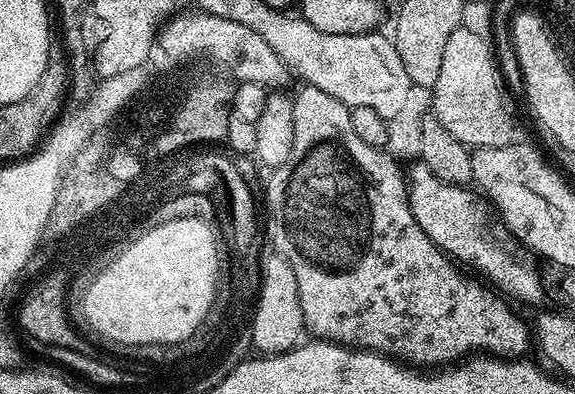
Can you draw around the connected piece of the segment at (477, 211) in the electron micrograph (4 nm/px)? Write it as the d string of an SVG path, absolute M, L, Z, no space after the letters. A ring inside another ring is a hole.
M421 161L412 163L415 164L411 168L408 166L405 171L409 209L413 213L413 221L421 225L425 237L429 237L429 241L433 241L433 245L441 248L443 254L452 260L476 267L492 283L490 284L492 288L500 287L495 289L502 292L504 296L512 295L521 303L541 302L543 299L542 277L535 272L535 267L526 259L528 258L526 254L518 255L511 248L510 238L502 239L490 227L493 211L488 200L466 186L441 181L441 177L436 177L429 170L429 165Z

